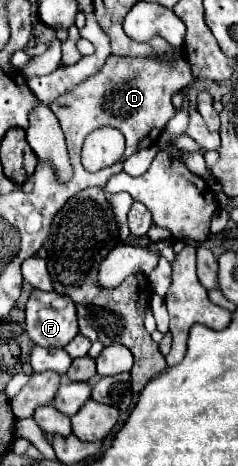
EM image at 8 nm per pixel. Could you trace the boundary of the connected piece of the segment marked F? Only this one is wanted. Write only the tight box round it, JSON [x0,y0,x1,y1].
[26,290,78,374]

